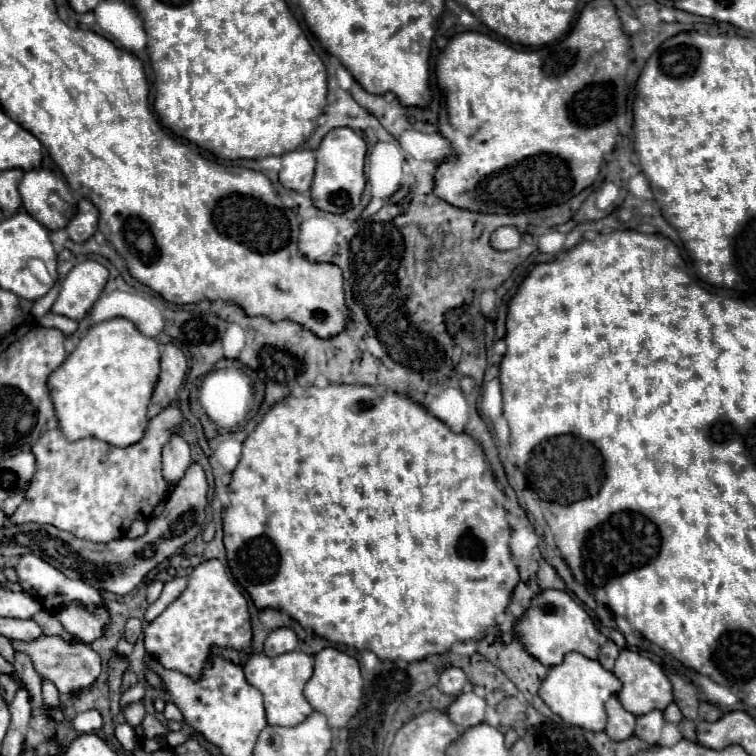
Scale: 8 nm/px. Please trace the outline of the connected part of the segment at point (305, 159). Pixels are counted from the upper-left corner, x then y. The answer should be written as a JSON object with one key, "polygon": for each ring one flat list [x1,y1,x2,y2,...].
{"polygon":[[296,149,290,153,284,153,282,157,282,171,280,171,280,183,286,189,308,193,310,181,314,177,314,151,308,149]]}

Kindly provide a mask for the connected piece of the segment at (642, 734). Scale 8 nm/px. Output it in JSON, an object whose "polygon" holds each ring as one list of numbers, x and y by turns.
{"polygon":[[650,711,646,715,636,717,636,731,634,731,634,735,640,737,642,741,646,741,648,745,656,745,656,741,660,739,662,727,664,727,662,711]]}

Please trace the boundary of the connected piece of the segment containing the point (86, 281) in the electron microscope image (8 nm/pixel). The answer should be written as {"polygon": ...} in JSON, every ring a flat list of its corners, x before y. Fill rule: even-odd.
{"polygon":[[88,259,78,263,62,281,60,295,50,311,80,321,94,305,94,301,100,297,106,279,108,271,98,261]]}

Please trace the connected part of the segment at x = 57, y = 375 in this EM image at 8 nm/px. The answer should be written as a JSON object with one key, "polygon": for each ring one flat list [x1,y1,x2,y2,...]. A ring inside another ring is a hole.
{"polygon":[[114,317,90,327,66,361,48,377,48,393,64,437,68,441,98,437,116,447,138,443,148,425,146,407,158,373,158,341,140,335,128,319]]}

